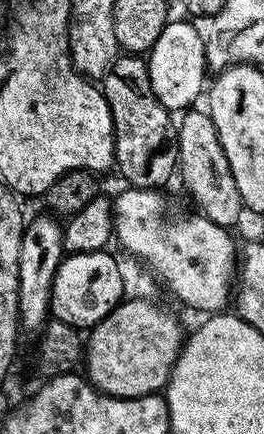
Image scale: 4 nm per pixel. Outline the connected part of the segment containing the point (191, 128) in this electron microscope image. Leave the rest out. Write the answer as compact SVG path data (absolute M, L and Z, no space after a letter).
M187 111L182 114L183 122L177 125L179 138L178 176L183 176L191 197L200 214L213 223L224 227L232 227L245 213L243 200L237 191L237 183L233 183L233 171L229 171L229 159L225 159L225 151L219 142L217 127L213 127L213 119L206 111Z

